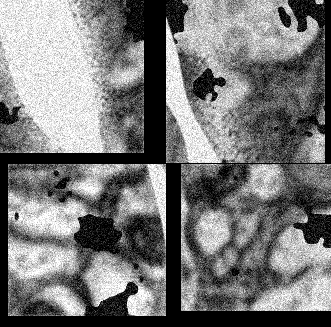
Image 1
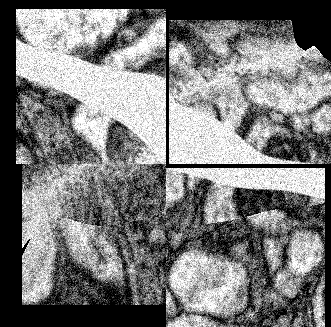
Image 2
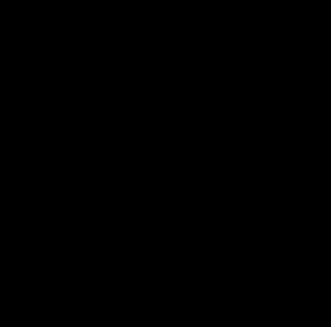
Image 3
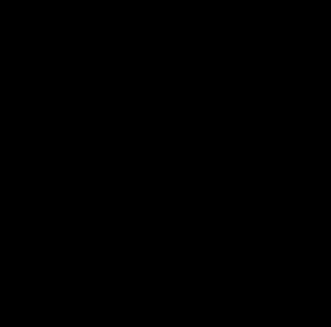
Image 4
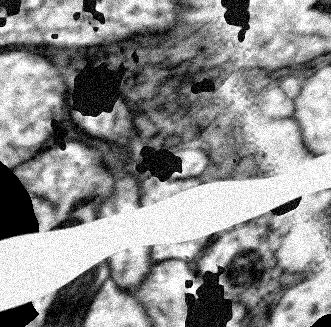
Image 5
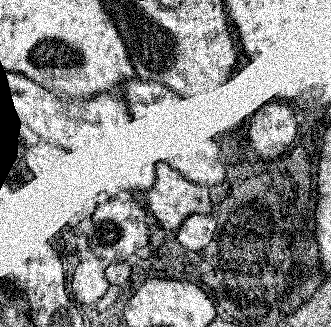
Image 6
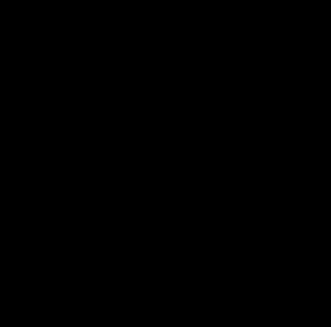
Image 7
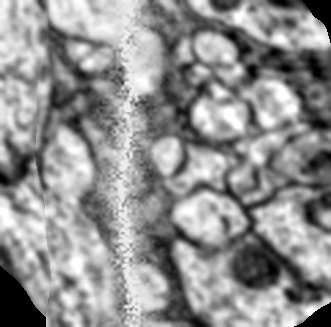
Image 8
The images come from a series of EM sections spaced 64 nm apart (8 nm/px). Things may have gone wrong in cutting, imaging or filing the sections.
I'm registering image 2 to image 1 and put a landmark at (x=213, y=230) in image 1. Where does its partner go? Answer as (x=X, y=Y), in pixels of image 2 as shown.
(x=303, y=254)

